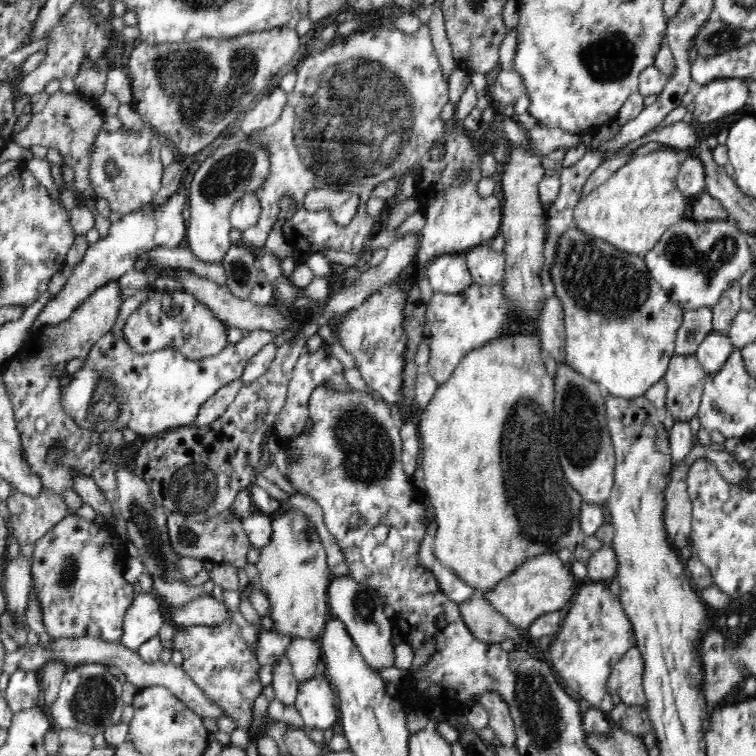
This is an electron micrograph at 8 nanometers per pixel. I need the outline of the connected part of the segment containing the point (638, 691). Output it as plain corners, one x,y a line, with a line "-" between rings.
634,646
610,671
610,676
606,678
606,690
618,695
627,706
648,707
643,685
645,670
645,658

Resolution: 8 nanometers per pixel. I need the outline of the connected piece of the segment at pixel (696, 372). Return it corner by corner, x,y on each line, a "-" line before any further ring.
675,353
663,376
667,384
666,404
676,423
688,423
697,414
707,372
695,355

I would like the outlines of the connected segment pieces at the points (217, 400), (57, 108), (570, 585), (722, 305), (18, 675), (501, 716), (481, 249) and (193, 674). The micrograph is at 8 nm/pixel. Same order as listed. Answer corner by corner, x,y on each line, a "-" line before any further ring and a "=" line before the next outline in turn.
236,377
230,384
219,388
200,408
194,425
212,424
223,412
226,412
229,404
235,399
238,391
242,388
242,377
=
62,91
52,94
42,112
32,115
31,122
20,132
13,132
12,142
31,148
32,146
46,146
56,148
64,162
74,171
74,186
78,194
96,199
95,191
91,188
91,181
88,179
87,154
93,153
93,144
102,129
105,117
99,108
90,106
88,98
77,94
66,94
=
556,553
534,554
511,572
502,581
496,582
496,586
486,590
482,597
519,629
527,630
542,614
561,611
578,590
569,564
564,564
=
739,281
732,282
720,296
720,300
711,308
713,330
728,333
734,318
741,309
741,286
=
17,669
10,675
5,697
14,713
42,703
41,686
36,674
36,671
=
484,692
476,698
476,702
486,709
489,716
488,726
495,732
496,740
504,746
514,747
516,729
506,702
499,697
497,692
=
483,245
470,249
464,255
474,283
482,286
502,284
503,251
496,252
=
226,620
214,626
187,626
175,630
173,649
182,653
184,663
181,668
188,673
192,682
209,699
217,704
226,716
236,724
236,728
249,729
252,726
254,700
262,697
258,660
242,639
238,625

